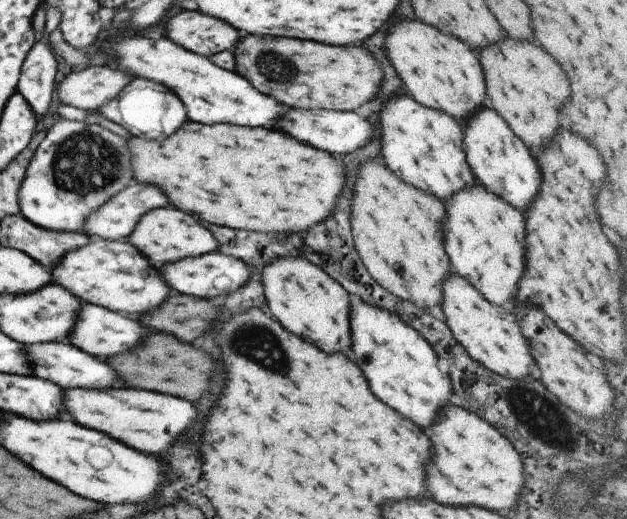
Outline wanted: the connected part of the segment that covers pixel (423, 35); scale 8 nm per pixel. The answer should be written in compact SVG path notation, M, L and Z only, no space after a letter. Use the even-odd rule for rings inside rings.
M403 21L387 35L387 55L402 80L405 93L425 108L449 115L461 125L487 103L487 89L477 55L459 39L421 21Z

